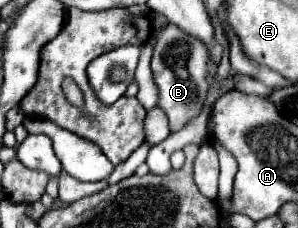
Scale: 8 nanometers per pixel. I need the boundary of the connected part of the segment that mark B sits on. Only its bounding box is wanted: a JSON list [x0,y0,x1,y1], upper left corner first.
[152,24,208,132]

